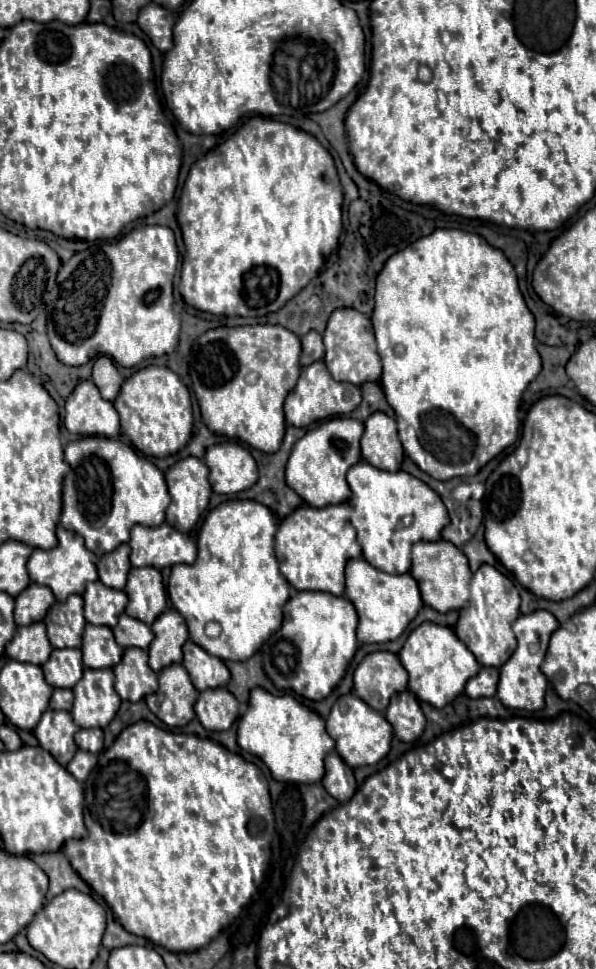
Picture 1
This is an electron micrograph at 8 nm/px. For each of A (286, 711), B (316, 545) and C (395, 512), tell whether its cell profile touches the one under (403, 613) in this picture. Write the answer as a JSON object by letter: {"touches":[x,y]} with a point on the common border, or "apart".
{"A":"apart","B":{"touches":[344,570]},"C":{"touches":[382,569]}}

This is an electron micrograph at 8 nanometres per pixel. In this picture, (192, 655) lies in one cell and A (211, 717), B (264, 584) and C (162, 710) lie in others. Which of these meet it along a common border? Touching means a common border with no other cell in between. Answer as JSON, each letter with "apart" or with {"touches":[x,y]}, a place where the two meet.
{"A":{"touches":[211,687]},"B":{"touches":[206,650]},"C":{"touches":[189,676]}}

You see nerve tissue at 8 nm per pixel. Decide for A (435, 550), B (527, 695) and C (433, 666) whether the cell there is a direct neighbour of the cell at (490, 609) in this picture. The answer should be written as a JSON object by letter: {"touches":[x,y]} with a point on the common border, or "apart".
{"A":{"touches":[469,595]},"B":{"touches":[515,642]},"C":{"touches":[466,646]}}

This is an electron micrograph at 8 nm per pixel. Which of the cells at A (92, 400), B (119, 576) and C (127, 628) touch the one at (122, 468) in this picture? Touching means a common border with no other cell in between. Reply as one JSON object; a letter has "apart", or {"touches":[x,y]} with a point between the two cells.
{"A":{"touches":[98,435]},"B":{"touches":[113,549]},"C":"apart"}

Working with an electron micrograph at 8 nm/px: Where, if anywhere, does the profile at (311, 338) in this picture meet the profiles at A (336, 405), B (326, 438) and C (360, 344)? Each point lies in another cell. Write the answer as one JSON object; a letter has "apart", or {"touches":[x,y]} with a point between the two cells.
{"A":{"touches":[311,363]},"B":"apart","C":{"touches":[323,346]}}

